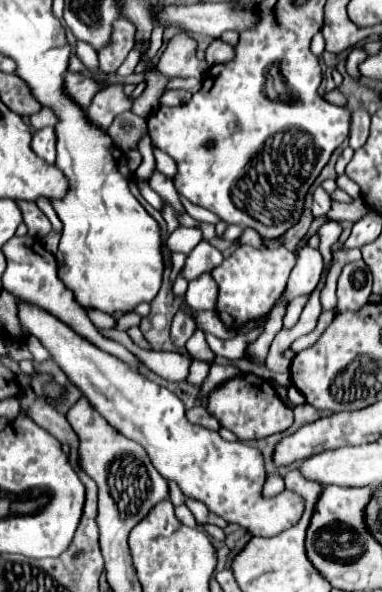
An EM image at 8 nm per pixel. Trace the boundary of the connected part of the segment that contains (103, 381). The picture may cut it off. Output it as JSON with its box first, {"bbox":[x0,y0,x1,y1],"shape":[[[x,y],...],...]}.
{"bbox":[18,301,304,537],"shape":[[[18,301],[18,317],[20,325],[40,339],[48,349],[50,359],[88,397],[88,401],[92,401],[94,409],[114,429],[138,441],[150,455],[158,473],[168,481],[176,481],[186,497],[204,503],[210,513],[222,517],[226,523],[240,525],[248,529],[250,535],[260,537],[274,537],[296,525],[302,517],[304,499],[298,493],[284,489],[270,499],[262,495],[266,469],[260,449],[242,441],[230,443],[222,439],[218,431],[190,423],[186,419],[184,403],[172,391],[146,379],[114,355],[98,349],[42,307]]]}

